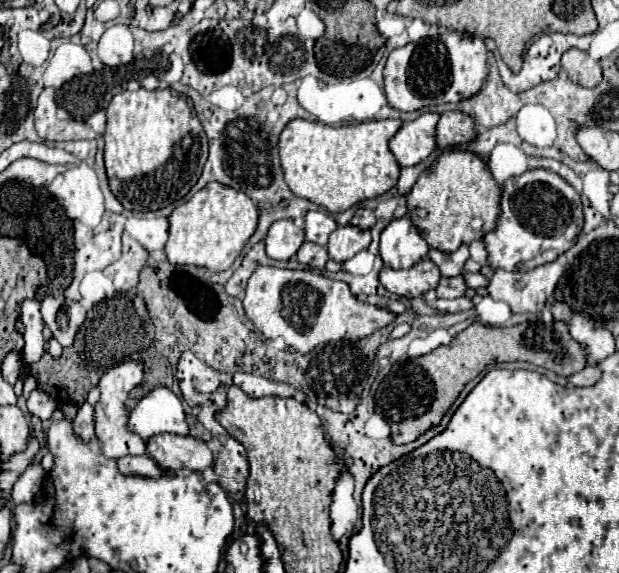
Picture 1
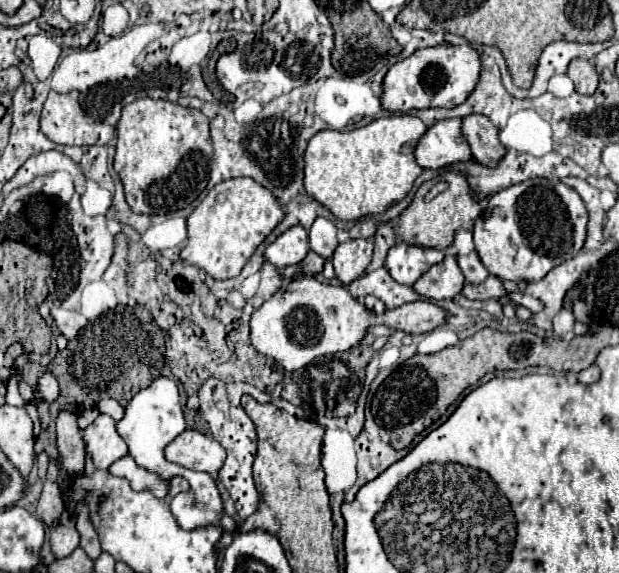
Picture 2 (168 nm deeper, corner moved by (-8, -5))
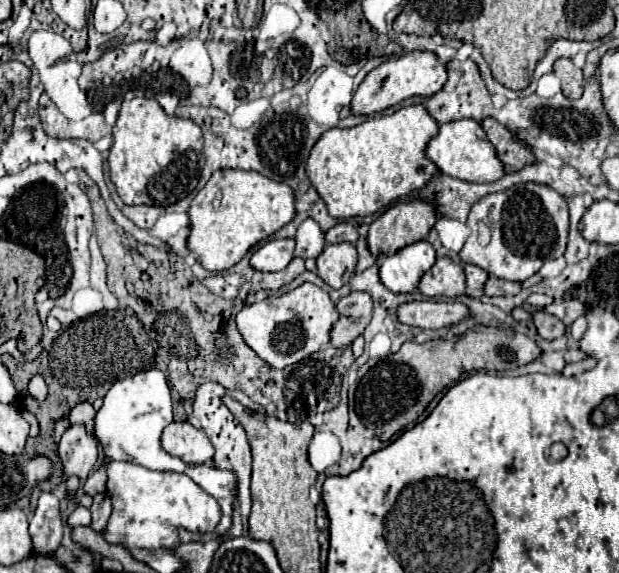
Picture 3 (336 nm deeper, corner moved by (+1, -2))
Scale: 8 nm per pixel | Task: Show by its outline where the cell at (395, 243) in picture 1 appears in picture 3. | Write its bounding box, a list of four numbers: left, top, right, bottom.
[379,242,435,292]

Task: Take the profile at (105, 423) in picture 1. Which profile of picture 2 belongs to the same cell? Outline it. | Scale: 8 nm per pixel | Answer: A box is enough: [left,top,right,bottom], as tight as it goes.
[82,415,128,469]

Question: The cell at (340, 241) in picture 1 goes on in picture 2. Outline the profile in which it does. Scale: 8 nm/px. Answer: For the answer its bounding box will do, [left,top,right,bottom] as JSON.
[332,239,374,285]

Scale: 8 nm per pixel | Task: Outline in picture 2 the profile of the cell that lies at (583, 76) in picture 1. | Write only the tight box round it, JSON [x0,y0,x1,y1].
[568,59,598,95]

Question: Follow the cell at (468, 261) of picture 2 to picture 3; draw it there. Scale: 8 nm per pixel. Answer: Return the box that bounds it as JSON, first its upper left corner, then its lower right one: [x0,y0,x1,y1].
[465,264,489,290]

